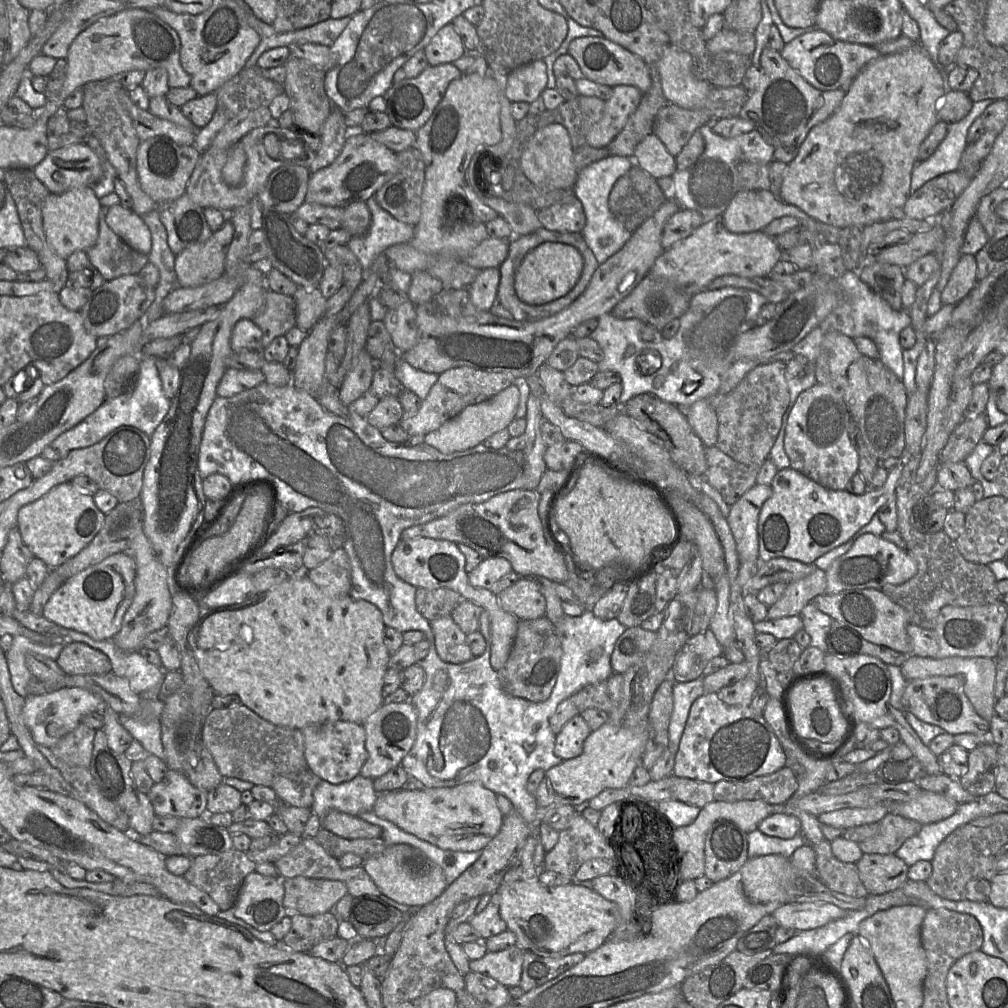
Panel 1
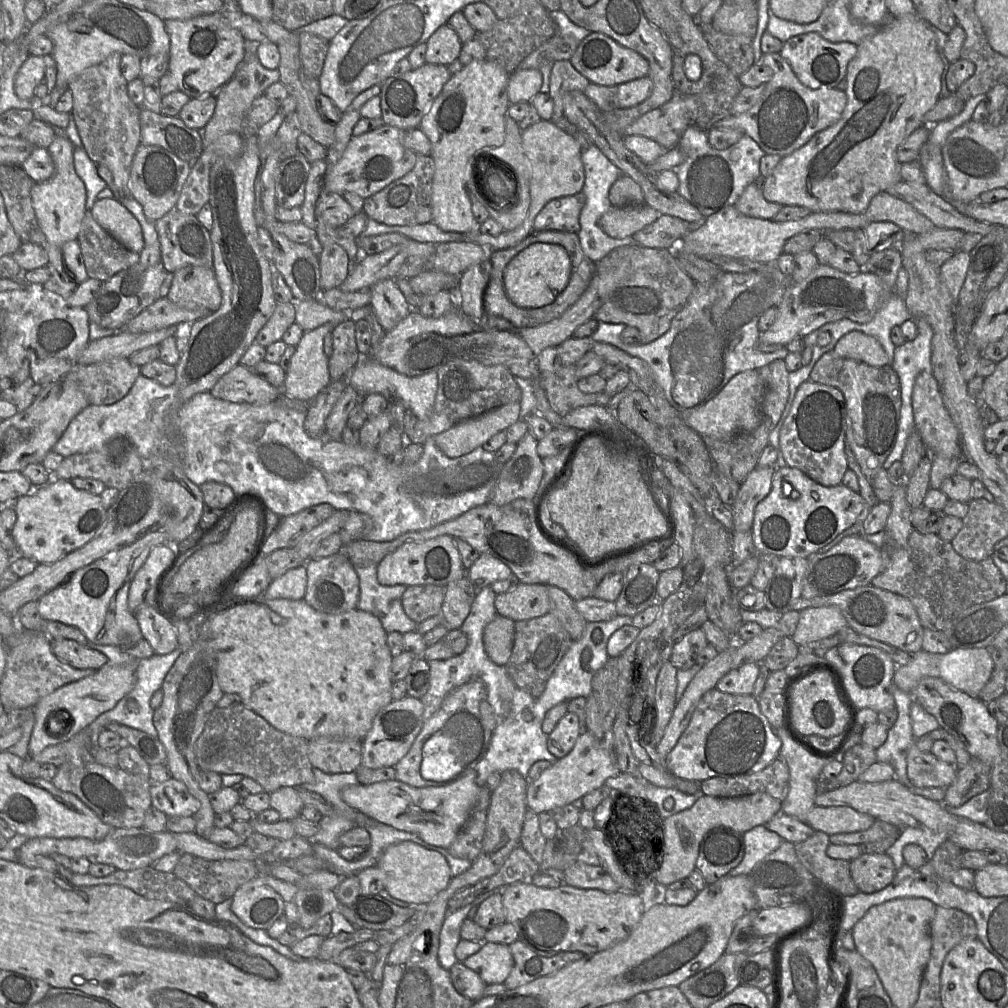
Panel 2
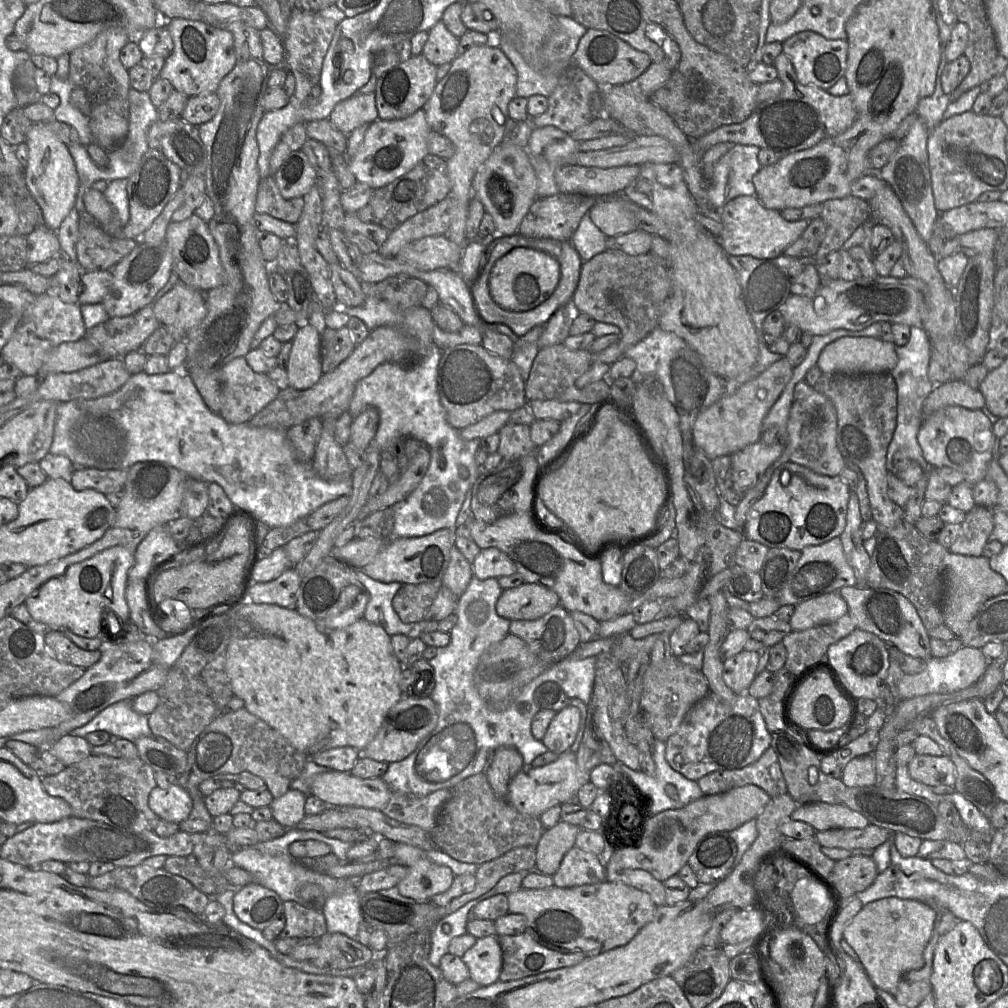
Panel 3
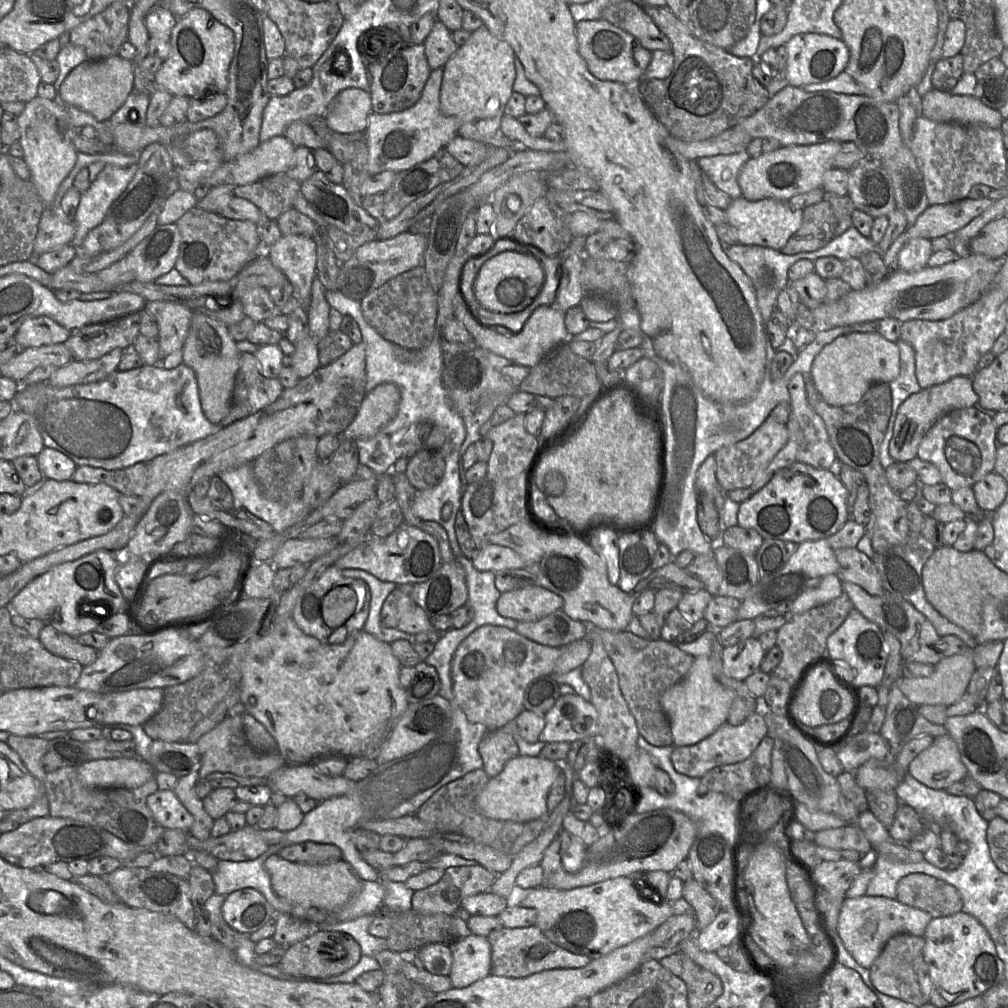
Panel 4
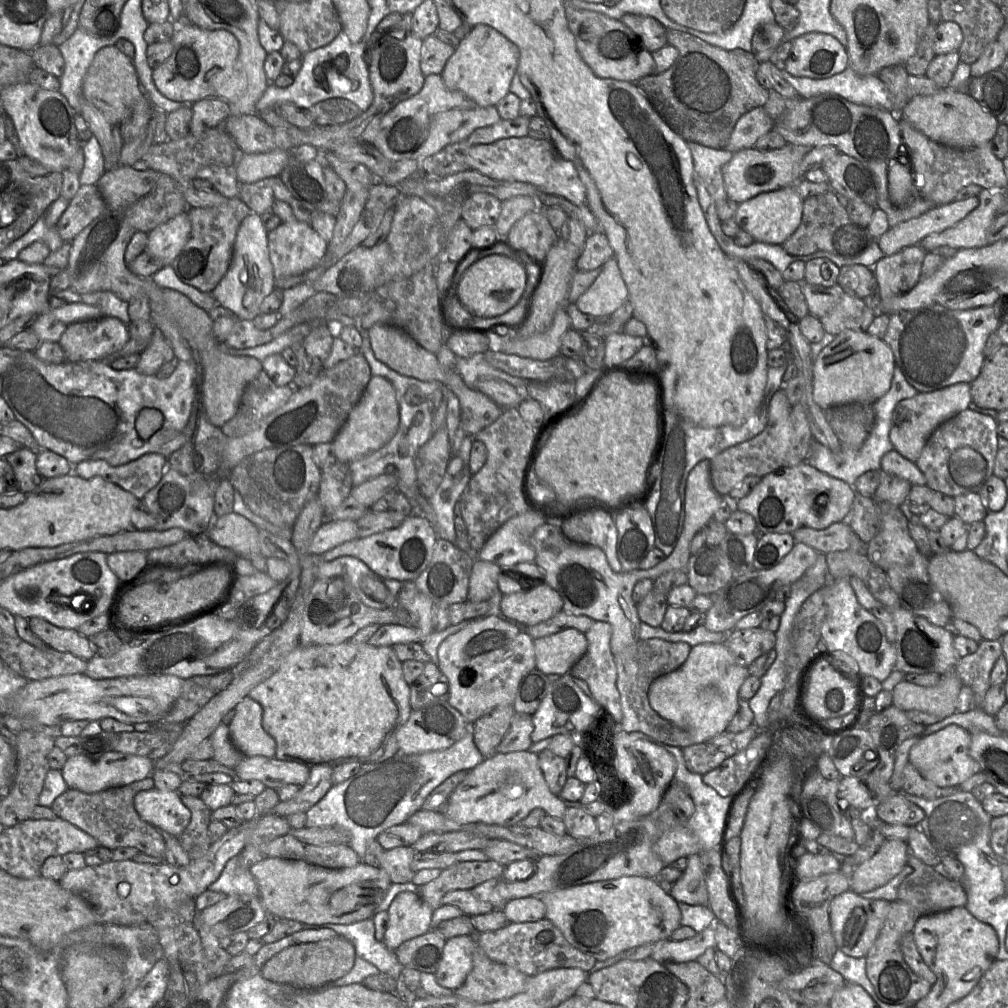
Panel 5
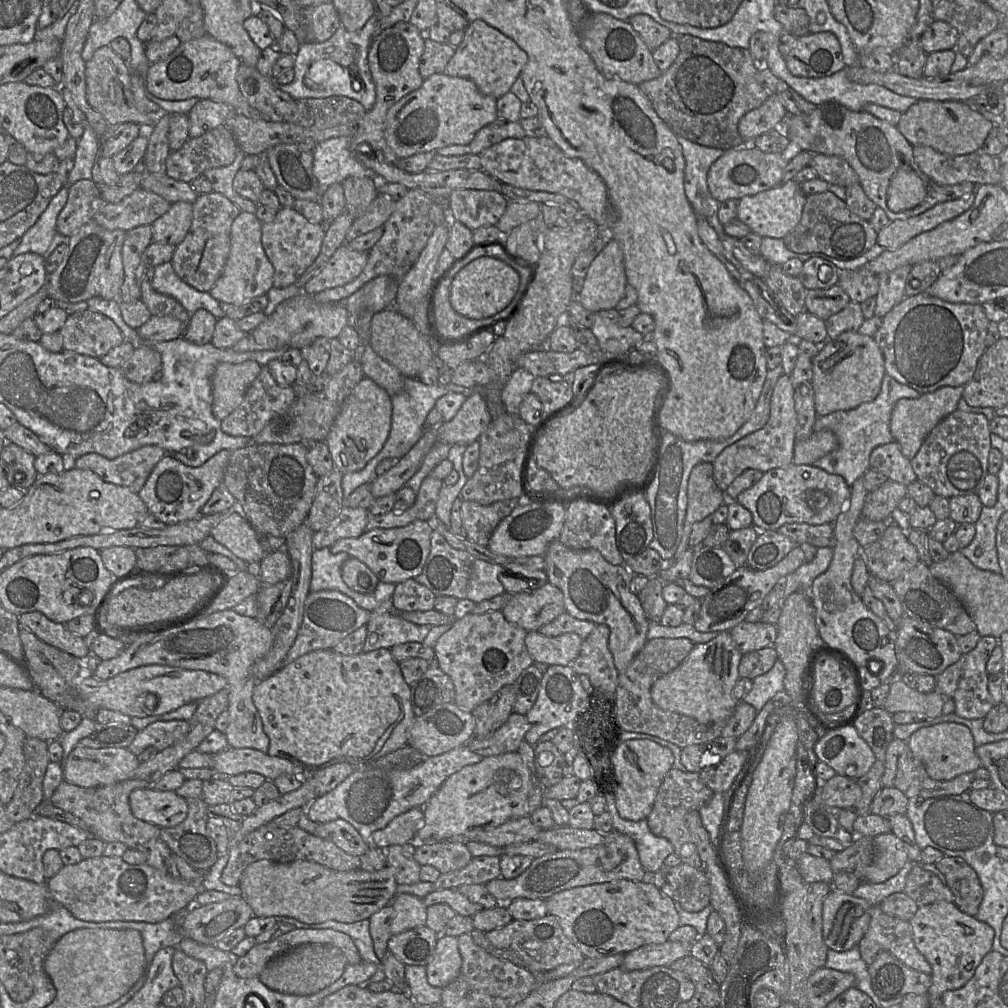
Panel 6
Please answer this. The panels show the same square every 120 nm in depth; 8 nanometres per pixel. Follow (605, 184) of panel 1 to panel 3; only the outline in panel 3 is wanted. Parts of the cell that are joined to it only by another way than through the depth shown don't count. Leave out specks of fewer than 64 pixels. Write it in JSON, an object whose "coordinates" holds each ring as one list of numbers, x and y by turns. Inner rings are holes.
{"coordinates":[[586,212,571,236,570,242,585,262,606,250,606,239,607,236,593,224,589,213]]}

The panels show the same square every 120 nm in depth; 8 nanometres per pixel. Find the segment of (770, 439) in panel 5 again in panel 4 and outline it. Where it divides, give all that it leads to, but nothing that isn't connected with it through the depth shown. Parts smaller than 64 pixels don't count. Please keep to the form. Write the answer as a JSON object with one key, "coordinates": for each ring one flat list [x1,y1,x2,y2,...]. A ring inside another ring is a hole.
{"coordinates":[[770,415,753,434,732,445,720,448,714,453,716,460,716,479,719,486,729,492,737,488,749,488,761,473,785,446,788,430,785,424,777,422]]}

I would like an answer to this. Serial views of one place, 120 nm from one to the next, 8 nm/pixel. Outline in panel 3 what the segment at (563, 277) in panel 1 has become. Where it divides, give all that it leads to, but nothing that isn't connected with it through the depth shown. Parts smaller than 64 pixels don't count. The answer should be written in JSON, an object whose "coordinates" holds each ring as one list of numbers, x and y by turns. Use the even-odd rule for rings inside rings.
{"coordinates":[[516,247,499,258,489,275,493,300,509,311,528,311,548,299,560,278,559,262,551,255,527,247]]}

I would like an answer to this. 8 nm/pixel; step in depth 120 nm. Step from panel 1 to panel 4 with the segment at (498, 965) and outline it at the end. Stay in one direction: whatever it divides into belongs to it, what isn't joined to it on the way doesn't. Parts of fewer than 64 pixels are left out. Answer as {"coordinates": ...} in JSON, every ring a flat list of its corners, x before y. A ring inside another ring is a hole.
{"coordinates":[[470,934,451,943,453,956,451,971,448,975,454,988,465,988,491,974,491,945,487,937]]}

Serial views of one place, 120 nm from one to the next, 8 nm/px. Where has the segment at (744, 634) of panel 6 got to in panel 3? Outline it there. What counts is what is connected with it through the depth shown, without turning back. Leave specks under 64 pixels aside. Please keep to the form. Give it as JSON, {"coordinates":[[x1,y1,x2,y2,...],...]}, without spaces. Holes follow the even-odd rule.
{"coordinates":[[743,650,723,661,723,681,736,694,744,694,756,677,759,656]]}

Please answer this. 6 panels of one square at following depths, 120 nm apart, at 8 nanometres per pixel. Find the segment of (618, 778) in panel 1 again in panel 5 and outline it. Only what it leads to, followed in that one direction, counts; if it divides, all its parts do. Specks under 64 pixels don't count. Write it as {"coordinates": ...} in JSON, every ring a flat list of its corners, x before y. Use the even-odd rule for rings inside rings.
{"coordinates":[[529,751,495,753,468,771,449,797,442,812,457,823,508,825,520,822,535,808,563,820,564,800,550,792,539,766,538,754]]}

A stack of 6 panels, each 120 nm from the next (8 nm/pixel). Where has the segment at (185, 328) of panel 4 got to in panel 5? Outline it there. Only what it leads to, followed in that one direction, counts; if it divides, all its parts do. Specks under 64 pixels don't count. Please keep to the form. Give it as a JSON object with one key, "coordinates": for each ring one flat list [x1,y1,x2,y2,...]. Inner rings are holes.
{"coordinates":[[155,329,149,344,139,353,139,361,135,369,144,375,155,375,162,365,174,358,173,348,161,331]]}

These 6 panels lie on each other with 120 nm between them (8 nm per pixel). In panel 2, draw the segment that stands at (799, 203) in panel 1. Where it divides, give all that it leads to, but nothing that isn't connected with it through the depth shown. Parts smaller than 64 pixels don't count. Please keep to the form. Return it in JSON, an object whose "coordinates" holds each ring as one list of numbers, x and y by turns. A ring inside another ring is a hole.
{"coordinates":[[917,13,899,18,890,17,881,31,857,45,857,54,847,67,847,104,840,120,783,157,772,173,760,180,764,198,782,206,805,207,812,213,864,213,876,194,885,192,890,186,902,181,897,148,923,125,924,115,939,100,943,68,937,38,928,22]]}

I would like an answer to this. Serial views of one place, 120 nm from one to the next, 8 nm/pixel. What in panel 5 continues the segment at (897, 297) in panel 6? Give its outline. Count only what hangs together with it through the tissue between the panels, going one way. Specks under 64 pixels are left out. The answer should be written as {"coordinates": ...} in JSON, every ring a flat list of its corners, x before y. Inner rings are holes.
{"coordinates":[[913,245,881,258,873,267,881,301,908,292,920,280,921,267,927,251]]}

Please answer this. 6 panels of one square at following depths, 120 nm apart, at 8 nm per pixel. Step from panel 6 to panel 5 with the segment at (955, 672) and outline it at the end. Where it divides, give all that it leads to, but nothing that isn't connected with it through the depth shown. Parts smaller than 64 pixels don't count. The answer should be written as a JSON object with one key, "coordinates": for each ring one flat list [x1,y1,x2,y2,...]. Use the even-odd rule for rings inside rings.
{"coordinates":[[983,639,975,652,960,658,954,666,963,686,968,686,973,691,977,708,982,707,991,686,991,671,1002,653,1001,640]]}

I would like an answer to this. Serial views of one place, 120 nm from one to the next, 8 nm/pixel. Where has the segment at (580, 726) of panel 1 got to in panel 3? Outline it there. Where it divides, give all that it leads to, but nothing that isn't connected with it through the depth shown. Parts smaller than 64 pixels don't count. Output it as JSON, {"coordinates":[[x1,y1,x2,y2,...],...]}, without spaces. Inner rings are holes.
{"coordinates":[[569,705,558,711,542,738,549,751,559,755,569,751,577,736,581,720,580,710]]}

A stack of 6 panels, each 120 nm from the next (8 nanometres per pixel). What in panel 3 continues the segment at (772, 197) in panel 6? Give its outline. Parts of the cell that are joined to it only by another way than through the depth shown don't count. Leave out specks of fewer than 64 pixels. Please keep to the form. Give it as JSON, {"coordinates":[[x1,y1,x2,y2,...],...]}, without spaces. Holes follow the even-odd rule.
{"coordinates":[[739,196,716,209,723,223,723,231,716,238,727,255,750,255,758,259,771,259,782,255,783,250,793,244,807,228,810,220,787,221,780,211,765,208,756,196]]}

